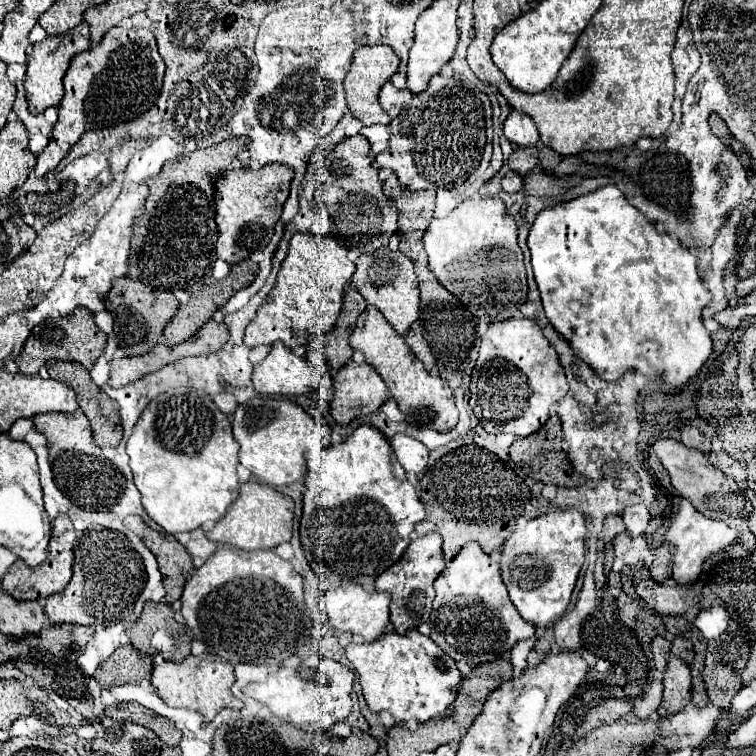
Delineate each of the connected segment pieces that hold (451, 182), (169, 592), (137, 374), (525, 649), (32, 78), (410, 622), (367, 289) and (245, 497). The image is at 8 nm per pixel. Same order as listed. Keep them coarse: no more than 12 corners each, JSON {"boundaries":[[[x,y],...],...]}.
{"boundaries":[[[434,76],[386,82],[390,146],[408,190],[456,188],[488,168],[488,96]],[[144,530],[164,576],[166,602],[182,596],[190,554],[174,536]],[[196,336],[156,344],[152,352],[110,362],[108,386],[122,388],[184,356],[196,356]],[[536,638],[512,648],[510,662],[516,672],[526,670],[526,658]],[[88,24],[34,44],[24,80],[28,110],[64,96],[70,60],[90,48]],[[442,538],[414,540],[376,590],[392,594],[390,620],[406,634],[430,618],[444,568]],[[388,248],[356,260],[352,284],[396,332],[420,304],[414,266]],[[246,482],[206,532],[240,550],[292,538],[294,500]]]}

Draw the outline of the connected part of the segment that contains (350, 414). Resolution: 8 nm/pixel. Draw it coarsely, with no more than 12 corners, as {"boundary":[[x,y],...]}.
{"boundary":[[370,364],[334,374],[330,414],[346,426],[376,414],[388,388]]}

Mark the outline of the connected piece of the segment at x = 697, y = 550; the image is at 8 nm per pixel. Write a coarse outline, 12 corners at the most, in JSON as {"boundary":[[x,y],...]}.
{"boundary":[[688,500],[670,514],[672,580],[694,586],[704,562],[740,530],[710,520]]}

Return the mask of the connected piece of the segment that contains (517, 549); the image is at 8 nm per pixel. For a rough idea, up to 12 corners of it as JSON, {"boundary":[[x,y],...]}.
{"boundary":[[544,512],[502,546],[522,618],[566,612],[584,564],[586,518]]}

